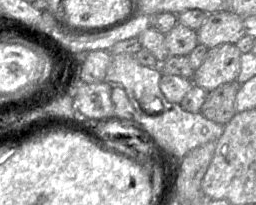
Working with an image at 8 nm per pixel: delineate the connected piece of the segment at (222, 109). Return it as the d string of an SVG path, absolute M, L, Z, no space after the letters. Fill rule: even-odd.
M232 81L209 92L200 113L210 121L226 125L236 113L235 100L240 85Z

